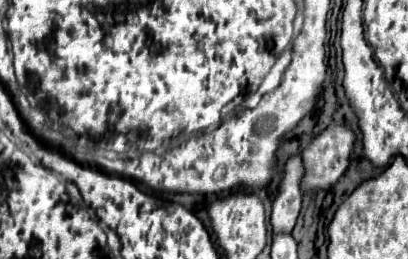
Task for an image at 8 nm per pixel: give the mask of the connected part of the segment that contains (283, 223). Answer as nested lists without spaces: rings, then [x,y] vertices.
[[[292,157],[286,163],[284,169],[284,179],[280,185],[280,193],[272,203],[272,229],[274,233],[292,233],[296,225],[296,217],[300,213],[300,177],[304,173],[304,167],[300,165],[300,157]]]

